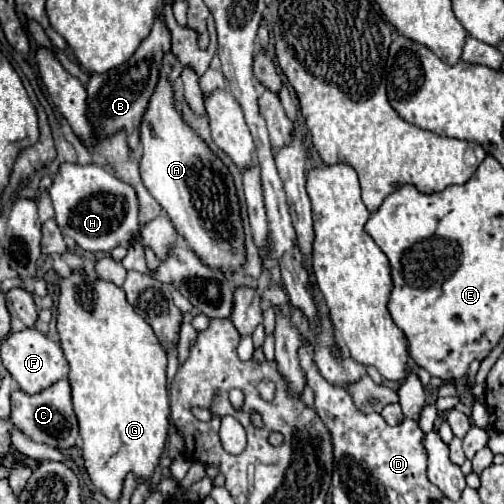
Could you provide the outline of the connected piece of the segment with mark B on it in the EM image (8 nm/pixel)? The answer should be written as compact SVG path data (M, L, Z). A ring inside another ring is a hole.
M156 17L150 35L140 43L136 53L126 63L110 69L106 73L92 73L90 75L90 79L86 83L86 91L88 91L86 117L92 125L92 135L96 141L106 141L108 137L114 137L116 133L124 131L126 139L128 139L128 147L132 151L138 147L140 121L142 121L146 105L154 93L158 75L160 75L160 67L162 67L162 55L168 49L170 49L170 33L164 27L162 19Z

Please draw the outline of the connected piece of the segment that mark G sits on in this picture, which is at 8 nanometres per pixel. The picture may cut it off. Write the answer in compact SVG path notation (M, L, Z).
M72 271L68 277L60 279L60 295L58 295L58 315L56 315L56 329L58 329L58 337L60 337L60 347L64 351L64 357L66 361L70 363L70 373L68 373L68 379L70 379L70 385L72 385L72 403L74 403L74 413L78 417L78 423L80 423L80 437L84 441L82 445L82 457L84 457L84 465L86 465L86 471L94 483L96 489L100 489L108 499L116 501L120 497L120 491L122 491L122 481L126 477L126 473L136 473L140 475L140 479L150 479L160 457L162 457L162 451L166 447L166 439L168 439L168 427L170 427L170 421L168 421L168 391L166 391L166 351L160 347L152 327L132 309L132 305L126 301L124 297L124 291L120 287L116 287L114 283L110 281L104 281L100 277L96 277L94 281L90 281L88 273L86 271Z

